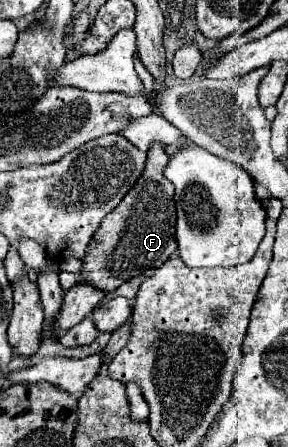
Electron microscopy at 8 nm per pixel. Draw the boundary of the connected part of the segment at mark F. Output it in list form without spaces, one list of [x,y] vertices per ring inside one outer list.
[[[163,144],[151,146],[147,150],[147,162],[141,178],[129,190],[129,194],[121,200],[121,204],[105,216],[97,234],[93,236],[87,258],[83,258],[83,282],[103,290],[113,292],[123,282],[141,276],[149,268],[159,268],[165,264],[177,250],[175,242],[175,200],[173,200],[173,184],[165,178],[165,166],[169,156]]]

